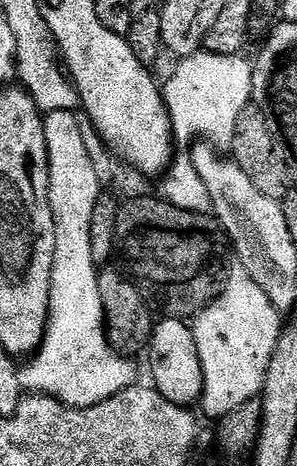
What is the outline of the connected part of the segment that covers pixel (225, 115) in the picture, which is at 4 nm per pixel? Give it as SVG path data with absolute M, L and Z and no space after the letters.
M206 52L178 59L179 67L172 72L167 86L165 82L161 90L176 139L195 140L200 136L205 136L206 141L216 148L230 147L237 128L237 120L241 120L241 112L253 102L252 63L248 59L246 62L245 59L246 57L237 54L221 56Z

